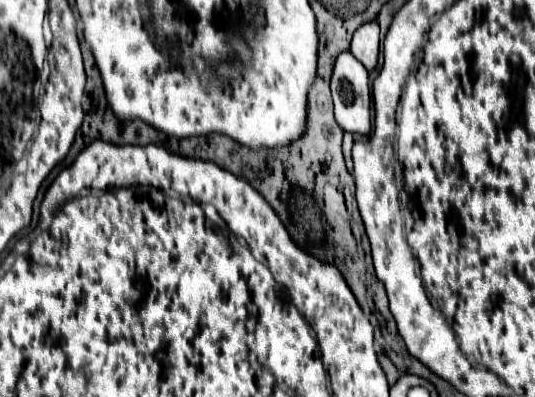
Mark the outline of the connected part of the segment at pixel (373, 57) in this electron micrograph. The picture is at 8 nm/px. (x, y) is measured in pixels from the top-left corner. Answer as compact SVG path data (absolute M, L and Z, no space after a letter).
M373 20L359 26L349 50L367 70L373 70L379 56L379 24Z

